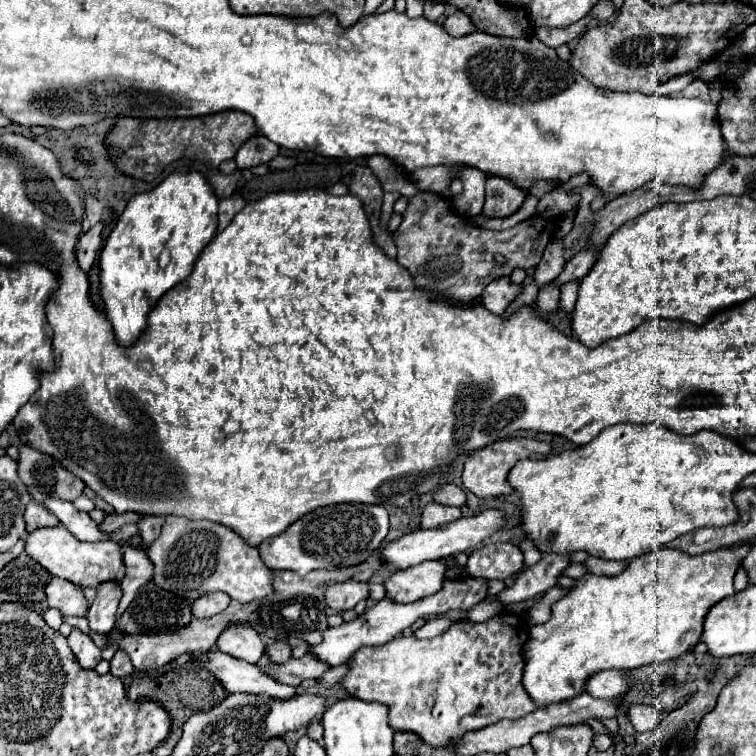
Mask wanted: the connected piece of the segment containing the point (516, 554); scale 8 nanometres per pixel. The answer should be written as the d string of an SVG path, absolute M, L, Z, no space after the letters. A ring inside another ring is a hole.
M491 543L471 551L467 573L471 577L501 579L515 577L523 567L523 553L513 543Z

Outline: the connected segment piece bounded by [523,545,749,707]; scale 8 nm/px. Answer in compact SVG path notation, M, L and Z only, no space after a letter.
M659 547L647 555L635 557L629 567L615 577L585 575L577 585L553 603L551 617L547 623L533 625L529 629L529 641L523 649L525 671L523 687L527 695L537 703L537 707L547 707L553 703L565 703L585 693L585 683L597 671L605 669L639 669L655 661L671 661L685 655L699 643L705 613L721 599L735 595L733 575L747 555L749 547L739 549L717 549L703 555L685 555L677 549Z

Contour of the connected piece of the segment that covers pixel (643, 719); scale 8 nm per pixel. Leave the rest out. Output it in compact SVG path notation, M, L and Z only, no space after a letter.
M633 703L627 707L627 717L631 721L631 725L635 727L635 731L653 731L653 727L659 725L661 721L661 715L655 707L651 705L639 705L639 703Z

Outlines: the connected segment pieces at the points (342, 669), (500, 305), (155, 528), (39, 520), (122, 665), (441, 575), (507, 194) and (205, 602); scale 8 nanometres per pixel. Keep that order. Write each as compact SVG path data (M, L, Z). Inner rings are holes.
M349 665L331 667L331 669L321 677L321 681L323 681L323 685L325 685L325 687L331 687L331 685L335 685L337 681L341 681L347 673L349 673Z
M509 277L495 279L481 295L481 303L495 315L503 315L509 303L513 303L523 293L521 283L513 283Z
M149 515L149 517L143 517L141 521L139 521L139 535L143 537L143 547L147 549L149 547L149 543L153 543L157 537L159 537L159 533L161 533L161 525L163 525L163 517L155 517L155 515Z
M31 501L27 505L27 511L25 511L23 517L25 517L25 523L27 523L27 531L29 533L35 531L35 529L41 529L41 527L55 527L55 525L59 525L59 519L53 513L49 513L37 501Z
M117 651L115 657L111 659L111 673L117 675L117 677L121 677L121 679L125 679L125 677L129 677L133 671L135 671L135 669L133 669L133 665L131 665L129 655L125 655L125 651Z
M429 561L419 563L417 567L409 567L405 571L395 571L385 581L387 597L397 603L411 603L433 595L441 589L445 581L445 571L445 561Z
M489 175L485 185L485 205L483 215L487 217L509 217L513 215L525 201L527 193L513 185L509 179Z
M223 591L207 593L207 595L199 597L199 599L193 603L193 615L199 617L199 619L217 615L217 613L225 611L225 607L229 607L229 603L231 603L231 599L229 599L229 595L225 595Z

